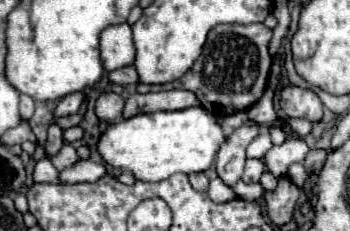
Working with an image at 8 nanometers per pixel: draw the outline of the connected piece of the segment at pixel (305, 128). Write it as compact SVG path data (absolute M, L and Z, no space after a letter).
M291 118L289 120L289 126L291 126L291 130L295 132L295 134L299 134L301 138L305 138L309 132L311 132L311 122L309 120L301 120L301 118Z

